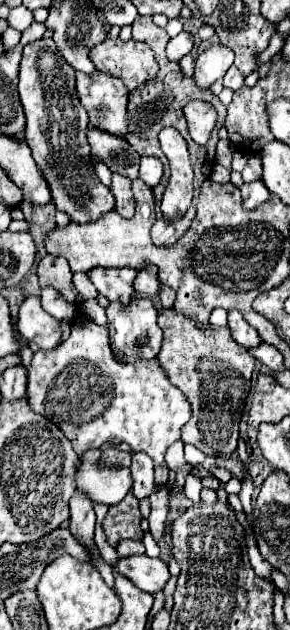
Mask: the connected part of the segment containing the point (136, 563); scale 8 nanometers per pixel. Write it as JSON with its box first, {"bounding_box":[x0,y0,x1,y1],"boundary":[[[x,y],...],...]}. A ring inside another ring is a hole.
{"bounding_box":[114,555,170,595],"boundary":[[[146,555],[120,557],[114,565],[114,571],[128,577],[138,589],[152,595],[160,591],[170,579],[168,565],[162,559],[150,559]]]}

